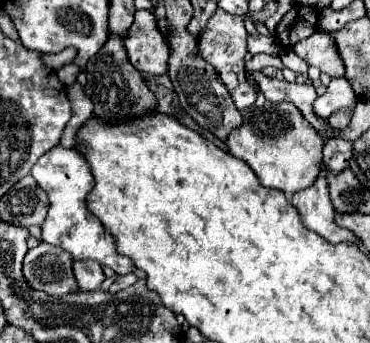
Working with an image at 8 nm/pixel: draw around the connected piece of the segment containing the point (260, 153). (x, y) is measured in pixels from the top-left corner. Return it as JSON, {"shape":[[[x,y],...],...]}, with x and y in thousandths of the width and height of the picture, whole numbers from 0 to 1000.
{"shape":[[[716,294],[711,312],[684,312],[668,318],[657,329],[657,364],[630,376],[614,405],[608,405],[614,440],[635,458],[651,458],[695,510],[700,534],[711,545],[738,545],[765,557],[770,569],[792,569],[803,551],[819,551],[830,539],[841,539],[851,528],[851,516],[868,504],[862,475],[868,475],[868,434],[873,434],[873,411],[857,394],[857,382],[819,347],[814,324],[797,306],[781,300],[754,300],[754,306],[732,306],[732,294]]]}

